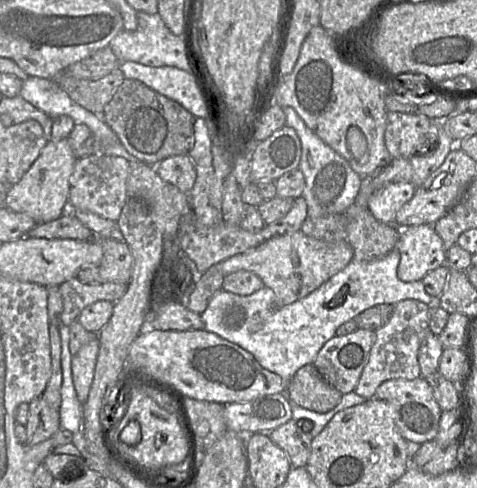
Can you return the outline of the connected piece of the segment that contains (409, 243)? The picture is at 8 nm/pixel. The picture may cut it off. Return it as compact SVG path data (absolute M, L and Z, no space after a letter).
M432 225L402 229L395 248L400 253L397 276L403 282L422 280L446 262L443 241Z

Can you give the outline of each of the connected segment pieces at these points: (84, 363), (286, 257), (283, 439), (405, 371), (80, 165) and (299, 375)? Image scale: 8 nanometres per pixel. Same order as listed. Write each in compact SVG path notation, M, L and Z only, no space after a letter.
M97 336L83 345L72 357L72 378L78 400L84 404L87 400L93 381L99 340Z
M300 230L290 234L273 237L259 246L248 251L234 255L218 264L216 267L224 276L245 270L256 274L263 282L264 286L273 290L275 302L272 304L272 311L292 304L305 298L322 284L328 281L332 276L343 270L353 259L353 249L347 242L328 243L306 236Z
M293 420L268 433L270 439L288 456L292 467L305 467L311 452L313 437L304 427L304 421Z
M415 299L402 300L394 305L393 313L386 325L375 331L375 341L369 353L354 392L365 399L373 398L383 382L391 379L413 380L420 377L418 351L429 330L430 306Z
M93 153L79 158L70 176L69 209L88 210L105 219L116 221L128 198L126 181L130 170L131 164L120 156Z
M306 364L296 371L285 393L288 400L317 413L326 413L333 409L343 395L312 364Z

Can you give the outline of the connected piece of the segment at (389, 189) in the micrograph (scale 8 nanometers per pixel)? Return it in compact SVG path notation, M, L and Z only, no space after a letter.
M411 182L388 183L371 195L367 208L378 221L394 224L397 212L411 200L415 190Z

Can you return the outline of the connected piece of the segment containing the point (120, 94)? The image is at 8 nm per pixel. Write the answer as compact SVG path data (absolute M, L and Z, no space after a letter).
M135 79L123 80L105 106L101 118L114 131L129 154L150 166L156 166L168 157L188 154L194 145L196 117L178 102Z

